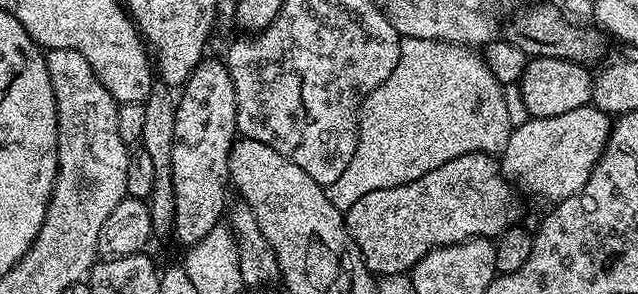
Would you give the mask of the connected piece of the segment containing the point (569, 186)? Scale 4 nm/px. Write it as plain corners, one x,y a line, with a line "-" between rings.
591,104
566,111
566,115
524,119
512,130
510,139
499,158
500,167
509,182
525,185
541,193
548,203
564,201
578,192
590,179
608,138
614,121
609,114

